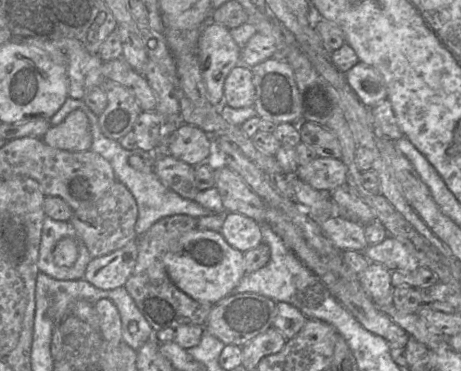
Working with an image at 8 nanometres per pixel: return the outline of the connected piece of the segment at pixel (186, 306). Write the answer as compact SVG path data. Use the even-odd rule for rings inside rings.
M185 214L167 216L155 222L135 240L138 247L137 263L124 289L153 331L184 325L202 327L206 325L213 304L195 300L181 291L170 279L164 264L164 257L172 243L187 229L194 228L196 223L196 217L189 217Z

